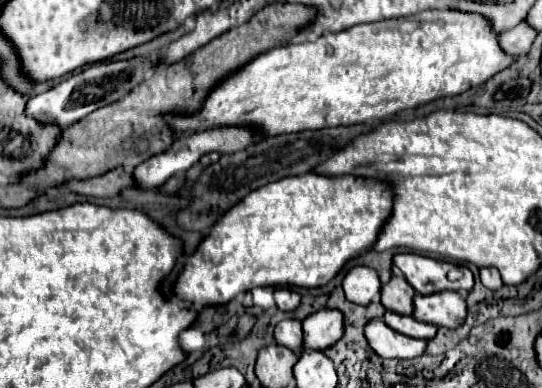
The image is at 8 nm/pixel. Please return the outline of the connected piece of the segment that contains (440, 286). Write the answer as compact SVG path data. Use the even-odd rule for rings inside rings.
M399 253L393 257L393 263L405 273L405 279L421 295L433 295L447 289L469 291L473 287L473 273L467 267L459 267L463 273L461 279L451 281L447 273L453 269L453 265L445 261L423 257L417 253Z

